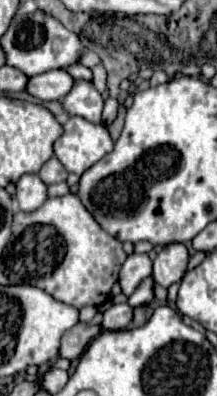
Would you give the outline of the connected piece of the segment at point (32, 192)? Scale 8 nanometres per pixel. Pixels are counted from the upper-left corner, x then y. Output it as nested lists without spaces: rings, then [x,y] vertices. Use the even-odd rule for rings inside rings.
[[[24,174],[16,184],[16,200],[22,212],[38,210],[48,198],[46,184],[40,180],[38,174]]]

